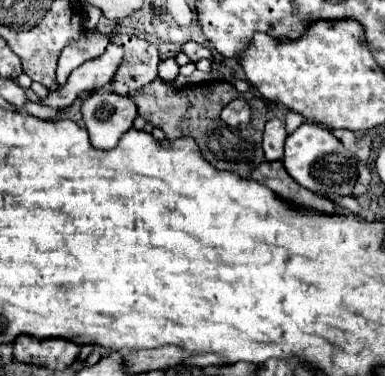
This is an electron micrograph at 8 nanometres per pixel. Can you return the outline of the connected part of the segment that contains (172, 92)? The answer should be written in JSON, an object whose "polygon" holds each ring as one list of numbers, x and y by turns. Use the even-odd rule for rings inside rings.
{"polygon":[[156,78,152,84,130,92,128,94,136,106,138,106,138,114,152,122,154,126,162,128,166,138,178,138,178,136,192,136,196,140,196,144,200,146,204,158,218,170,228,170,234,172,242,178,250,178,250,172,264,162,264,152,262,152,262,130,266,124,266,112,268,106,262,98,254,96,252,92,244,92,240,94,230,82,202,82,202,84,192,84,186,88,170,88,166,86,164,80],[236,98,244,98,250,108,256,108,254,120,248,128,244,130,232,130,228,128,222,120,220,120,220,112,222,108]]}

